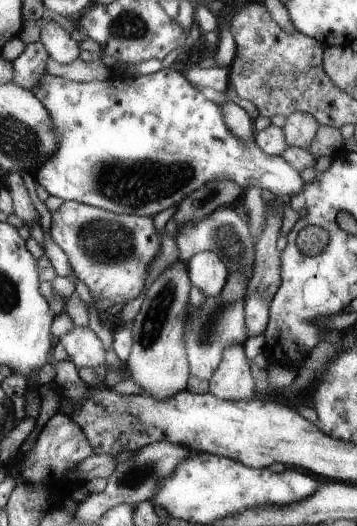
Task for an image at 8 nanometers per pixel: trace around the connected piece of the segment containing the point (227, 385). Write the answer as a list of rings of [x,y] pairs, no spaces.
[[[242,344],[226,348],[220,366],[209,378],[209,392],[222,400],[254,399],[254,376]]]

